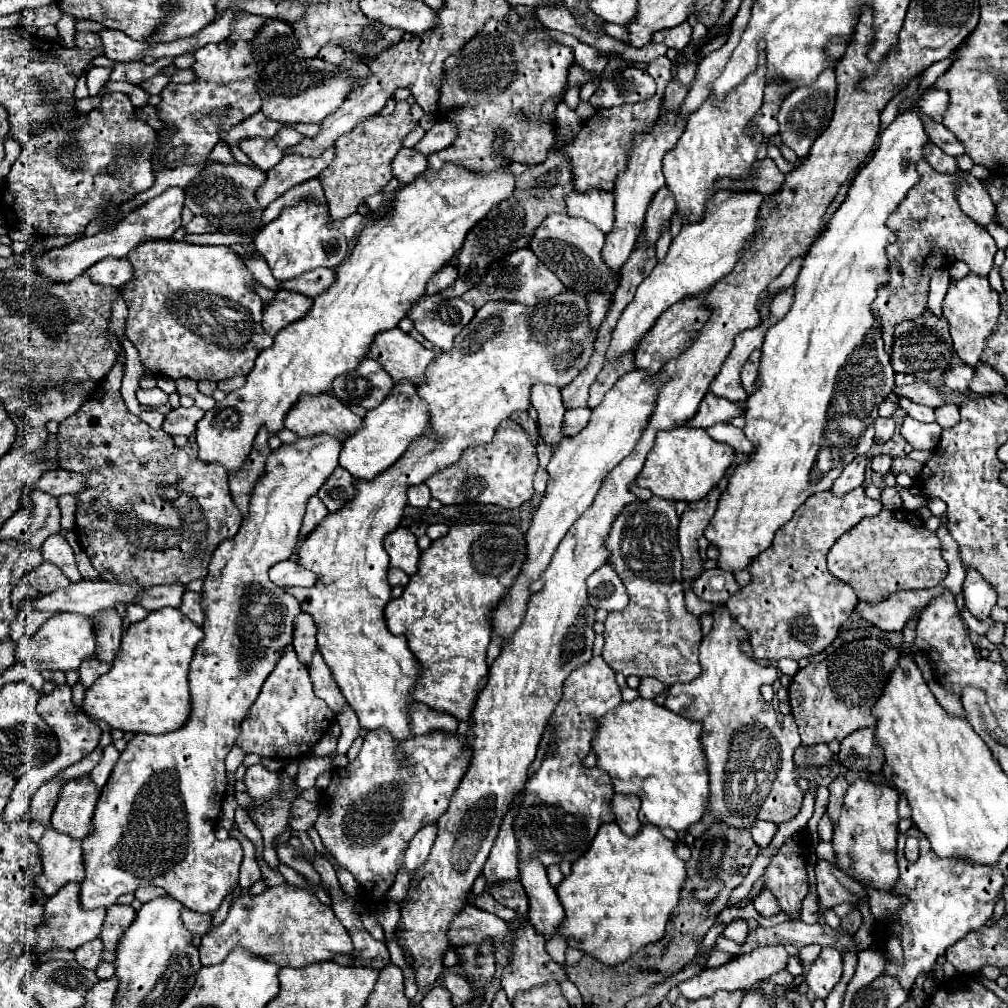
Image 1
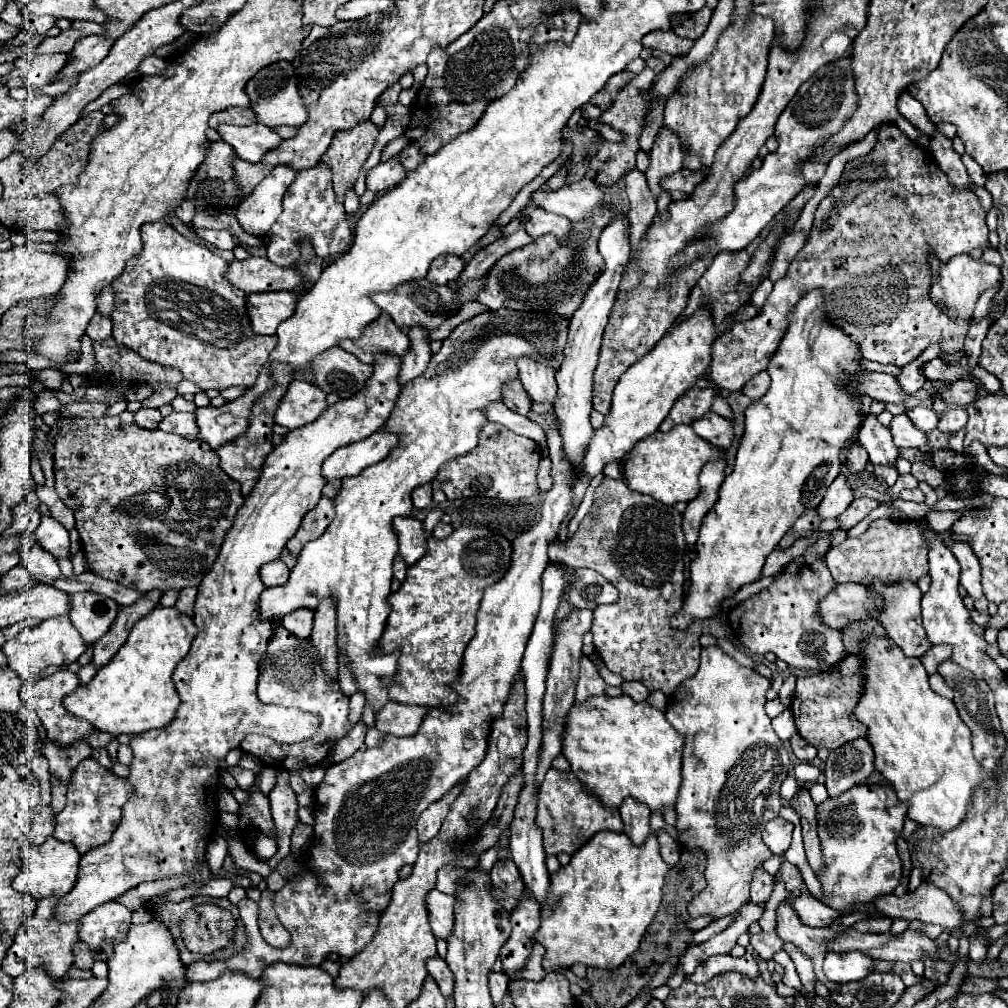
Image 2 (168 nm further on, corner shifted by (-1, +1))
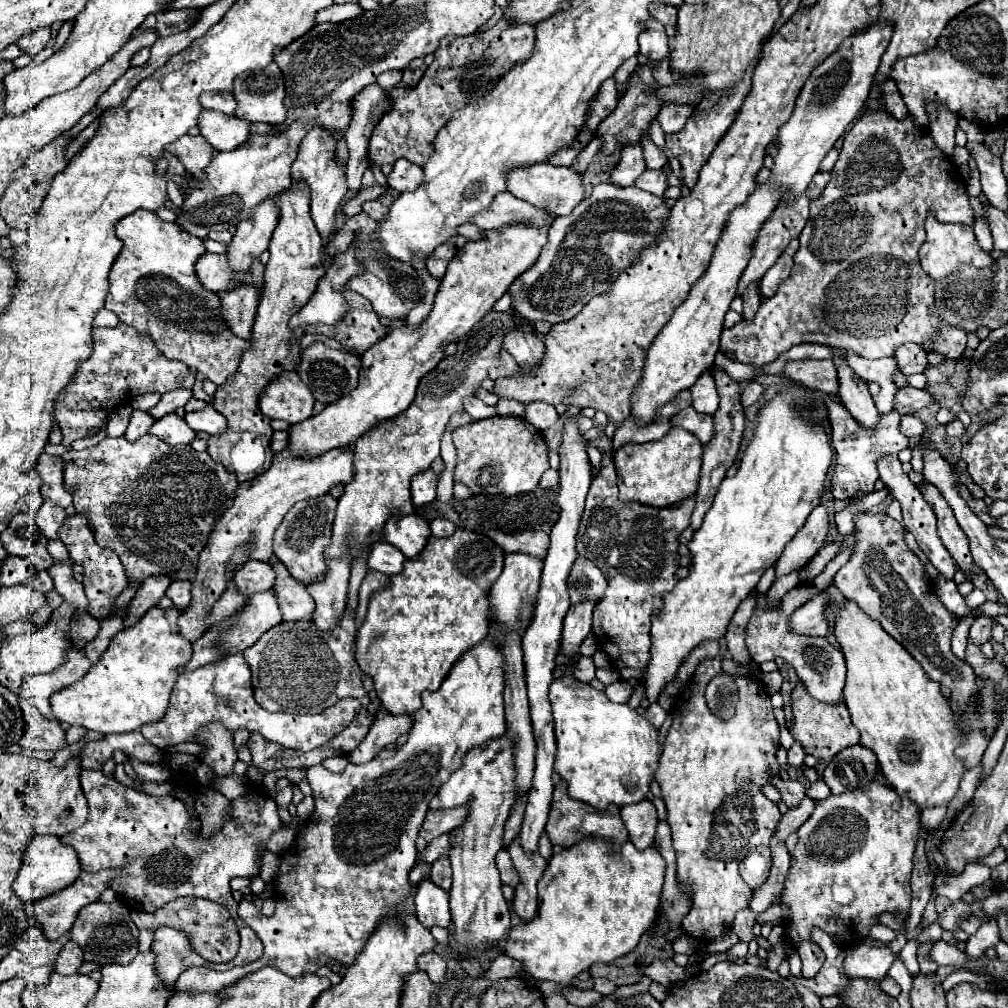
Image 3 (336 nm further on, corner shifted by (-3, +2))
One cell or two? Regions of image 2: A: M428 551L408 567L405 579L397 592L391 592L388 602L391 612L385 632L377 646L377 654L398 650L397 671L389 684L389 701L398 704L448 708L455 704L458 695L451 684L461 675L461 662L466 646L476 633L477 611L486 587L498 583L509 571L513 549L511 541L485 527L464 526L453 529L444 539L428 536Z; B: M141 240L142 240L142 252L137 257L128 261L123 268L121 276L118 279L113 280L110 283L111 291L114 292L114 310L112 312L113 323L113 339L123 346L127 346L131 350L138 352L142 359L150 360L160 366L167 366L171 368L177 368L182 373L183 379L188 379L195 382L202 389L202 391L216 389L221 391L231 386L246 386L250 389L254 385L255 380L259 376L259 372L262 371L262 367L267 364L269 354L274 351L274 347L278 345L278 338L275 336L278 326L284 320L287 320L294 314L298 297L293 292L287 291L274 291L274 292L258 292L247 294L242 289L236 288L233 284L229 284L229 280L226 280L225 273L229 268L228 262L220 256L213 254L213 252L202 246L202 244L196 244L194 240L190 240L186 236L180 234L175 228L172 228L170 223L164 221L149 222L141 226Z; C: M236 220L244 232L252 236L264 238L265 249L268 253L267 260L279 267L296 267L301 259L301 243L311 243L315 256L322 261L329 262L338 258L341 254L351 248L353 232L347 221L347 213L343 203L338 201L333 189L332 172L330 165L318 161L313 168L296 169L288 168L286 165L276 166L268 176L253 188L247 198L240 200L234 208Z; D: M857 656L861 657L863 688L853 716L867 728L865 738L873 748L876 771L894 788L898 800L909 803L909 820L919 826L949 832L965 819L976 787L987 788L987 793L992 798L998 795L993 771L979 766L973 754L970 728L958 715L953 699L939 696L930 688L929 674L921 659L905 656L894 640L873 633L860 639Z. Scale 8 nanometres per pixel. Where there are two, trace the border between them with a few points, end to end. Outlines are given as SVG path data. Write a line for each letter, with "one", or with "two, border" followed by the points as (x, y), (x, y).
A: one
B: two, border (247, 294), (245, 296), (245, 309), (248, 314), (250, 327), (258, 334), (274, 335)
C: two, border (297, 171), (295, 177), (283, 193), (281, 212), (264, 237)
D: one

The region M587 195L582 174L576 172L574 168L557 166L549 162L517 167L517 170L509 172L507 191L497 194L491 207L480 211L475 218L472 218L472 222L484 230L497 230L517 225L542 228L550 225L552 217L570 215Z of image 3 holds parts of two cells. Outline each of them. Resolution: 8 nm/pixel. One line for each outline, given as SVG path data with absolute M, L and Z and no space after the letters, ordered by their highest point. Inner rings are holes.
M536 163L528 167L517 167L517 170L509 172L507 190L523 201L531 205L545 209L552 217L570 215L576 205L588 195L584 186L582 174L574 168L557 166L546 163Z
M504 191L496 195L491 207L480 211L472 218L472 222L480 229L497 230L507 226L536 226L545 227L552 222L552 216L545 209L540 209L528 201L515 197Z

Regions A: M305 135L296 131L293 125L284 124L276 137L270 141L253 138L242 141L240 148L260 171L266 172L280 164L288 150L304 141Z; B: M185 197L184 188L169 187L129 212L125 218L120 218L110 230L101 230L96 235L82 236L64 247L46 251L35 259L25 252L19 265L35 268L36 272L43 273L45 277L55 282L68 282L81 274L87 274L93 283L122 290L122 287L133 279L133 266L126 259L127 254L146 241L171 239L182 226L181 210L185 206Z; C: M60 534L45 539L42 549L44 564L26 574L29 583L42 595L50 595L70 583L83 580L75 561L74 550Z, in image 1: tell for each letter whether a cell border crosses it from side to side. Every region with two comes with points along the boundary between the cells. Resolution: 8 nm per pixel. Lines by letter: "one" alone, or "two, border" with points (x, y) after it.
A: one
B: two, border (125, 258), (107, 257), (98, 260), (86, 273)
C: two, border (44, 561), (52, 562), (70, 582)

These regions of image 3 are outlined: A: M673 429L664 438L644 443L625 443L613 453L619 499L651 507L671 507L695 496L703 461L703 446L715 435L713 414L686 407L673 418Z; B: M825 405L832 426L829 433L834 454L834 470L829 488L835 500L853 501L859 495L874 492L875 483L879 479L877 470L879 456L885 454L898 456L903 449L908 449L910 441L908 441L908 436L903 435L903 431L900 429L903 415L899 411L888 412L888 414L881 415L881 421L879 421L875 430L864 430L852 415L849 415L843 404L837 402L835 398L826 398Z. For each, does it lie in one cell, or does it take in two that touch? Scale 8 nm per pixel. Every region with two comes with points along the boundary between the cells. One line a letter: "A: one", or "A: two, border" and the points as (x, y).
A: two, border (673, 426), (682, 426), (703, 445)
B: one

